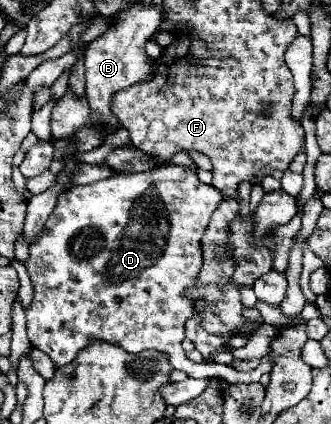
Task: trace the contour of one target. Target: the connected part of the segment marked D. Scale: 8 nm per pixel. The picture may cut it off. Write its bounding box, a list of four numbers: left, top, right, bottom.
[25,163,269,383]

